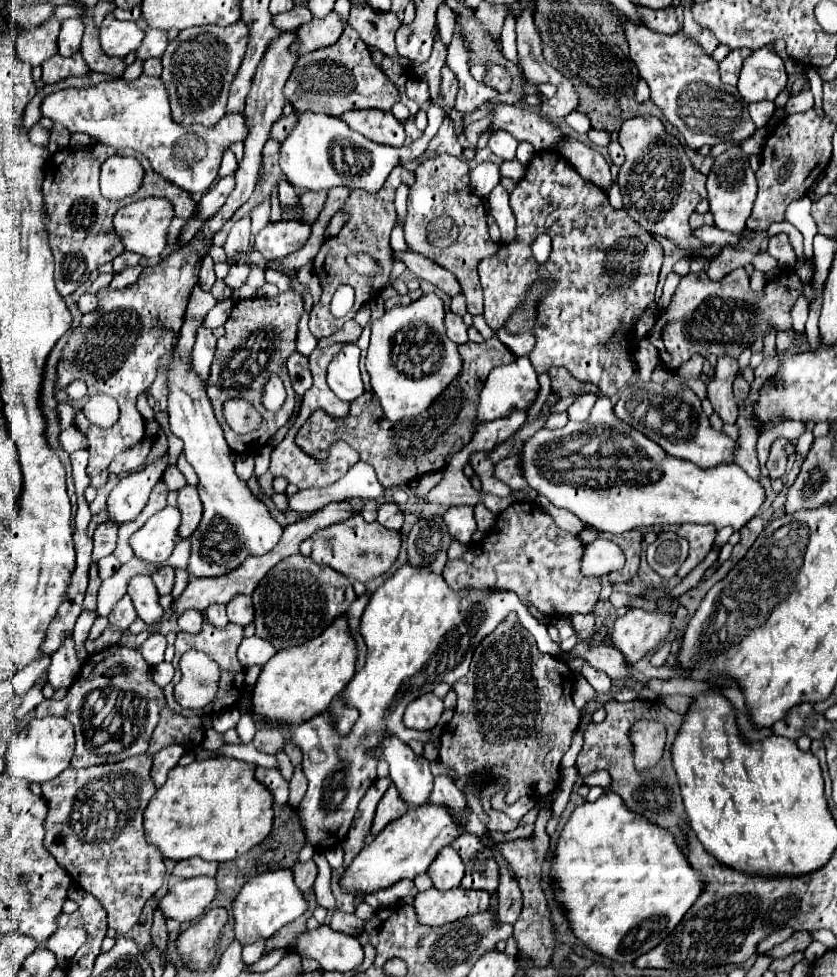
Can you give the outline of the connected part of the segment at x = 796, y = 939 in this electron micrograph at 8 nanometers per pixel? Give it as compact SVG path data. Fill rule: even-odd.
M796 931L788 941L776 945L774 949L770 949L766 955L772 957L772 959L778 959L778 957L786 957L794 951L804 951L808 947L808 943L812 943L810 939L810 933L808 931Z

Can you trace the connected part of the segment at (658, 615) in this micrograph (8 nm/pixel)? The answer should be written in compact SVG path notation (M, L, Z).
M630 609L626 615L618 617L610 631L610 641L606 645L618 649L626 665L640 661L648 651L652 651L670 633L670 613L666 611L642 611Z

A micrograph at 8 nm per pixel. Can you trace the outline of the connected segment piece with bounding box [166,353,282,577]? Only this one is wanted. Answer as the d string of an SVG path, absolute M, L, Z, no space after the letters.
M170 353L166 383L170 431L184 441L186 461L198 473L198 493L204 507L202 521L190 537L192 551L186 569L192 577L220 577L238 569L242 559L268 553L280 541L282 527L270 515L268 507L252 495L248 485L234 473L236 453L228 447L222 427L216 421L214 407L206 395L206 387L186 357Z

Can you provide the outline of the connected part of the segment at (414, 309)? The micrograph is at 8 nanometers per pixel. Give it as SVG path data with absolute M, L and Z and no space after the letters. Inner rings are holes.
M430 293L410 305L396 305L372 323L366 371L386 419L400 421L420 415L460 373L462 359L458 345L444 335L444 315L442 299Z

